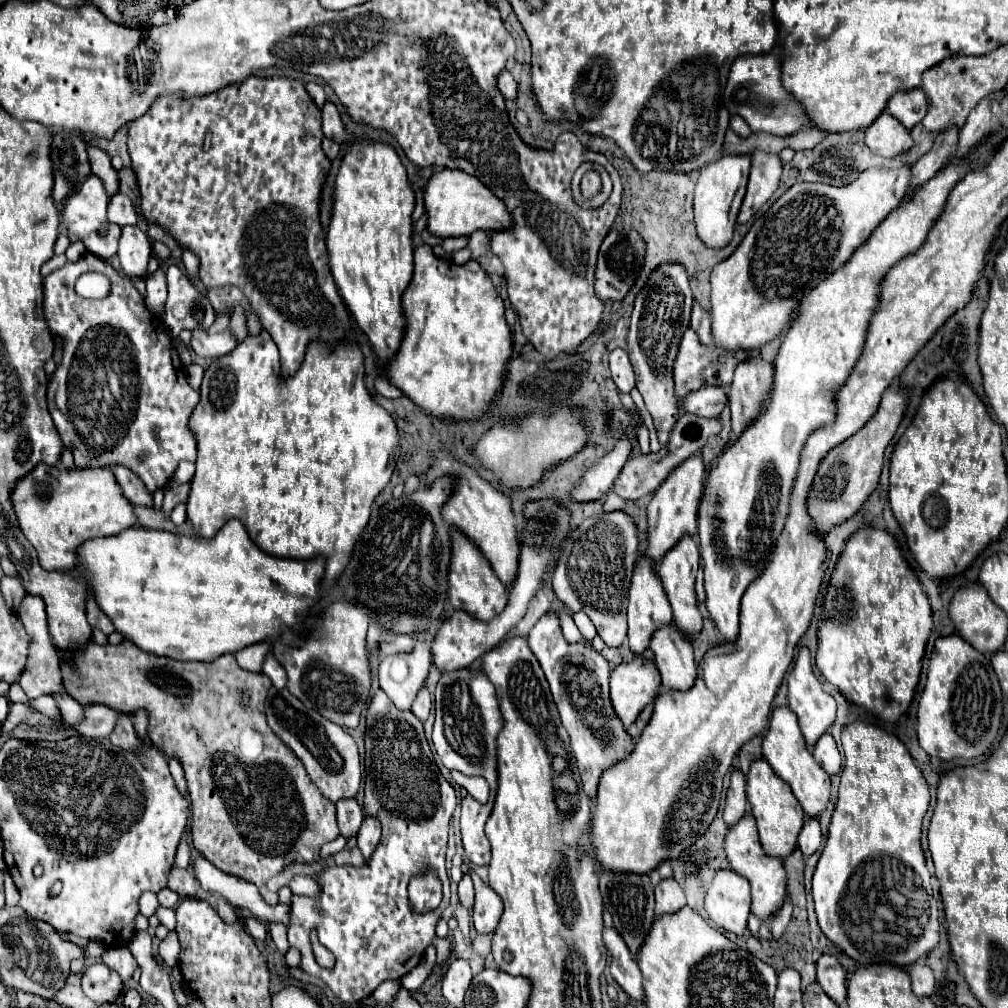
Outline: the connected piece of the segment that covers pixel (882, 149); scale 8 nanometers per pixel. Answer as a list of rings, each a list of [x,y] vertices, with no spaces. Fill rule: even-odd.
[[[883,111],[867,129],[865,145],[879,157],[895,157],[913,147],[909,129],[905,129],[893,115]]]

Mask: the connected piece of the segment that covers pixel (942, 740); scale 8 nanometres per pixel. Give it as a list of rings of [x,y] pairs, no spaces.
[[[959,635],[937,639],[931,661],[929,661],[927,685],[917,709],[917,735],[919,735],[919,743],[923,751],[929,757],[939,757],[943,761],[949,761],[955,757],[963,757],[963,759],[981,757],[995,743],[999,735],[999,727],[1001,727],[1001,717],[1003,717],[1003,697],[1001,697],[1001,687],[991,667],[991,661],[983,653],[975,651]]]

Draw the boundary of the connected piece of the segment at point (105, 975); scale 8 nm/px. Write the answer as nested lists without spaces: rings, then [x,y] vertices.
[[[101,961],[87,967],[85,975],[81,977],[81,987],[83,993],[97,1005],[113,1003],[123,993],[121,977]]]

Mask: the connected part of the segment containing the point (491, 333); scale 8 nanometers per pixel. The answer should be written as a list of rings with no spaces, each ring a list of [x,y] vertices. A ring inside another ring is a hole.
[[[429,245],[415,251],[415,275],[403,295],[407,331],[397,357],[389,363],[387,373],[417,407],[437,419],[479,421],[489,415],[495,397],[503,387],[507,365],[513,353],[511,329],[503,315],[503,301],[495,291],[489,275],[473,259],[465,265],[455,265],[449,259],[435,257]]]

